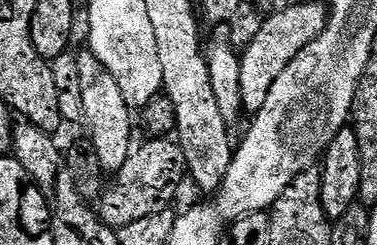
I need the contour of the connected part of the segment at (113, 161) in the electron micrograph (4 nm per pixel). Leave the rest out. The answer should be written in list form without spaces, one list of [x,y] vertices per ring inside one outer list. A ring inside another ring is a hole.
[[[89,51],[80,52],[77,56],[77,71],[81,75],[81,99],[85,102],[83,121],[91,128],[89,144],[97,151],[97,159],[101,159],[104,174],[114,175],[121,167],[125,167],[125,159],[129,159],[129,155],[133,151],[133,144],[131,145],[133,110],[125,103],[125,95],[121,95],[121,87],[117,87],[117,79],[113,79],[113,75],[109,75],[109,71],[101,63],[101,59],[97,59]]]

